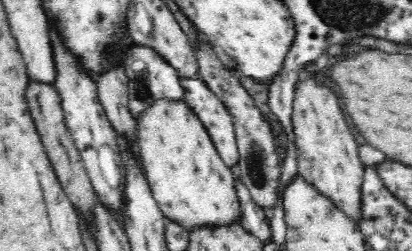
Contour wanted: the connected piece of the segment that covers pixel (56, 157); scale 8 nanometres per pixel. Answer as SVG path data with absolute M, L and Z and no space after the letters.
M28 79L27 89L25 89L25 99L30 115L33 117L36 130L39 132L42 144L50 157L53 169L62 185L63 191L70 199L70 203L78 208L78 213L91 224L93 219L93 205L97 199L96 191L91 185L87 170L82 162L79 150L75 147L71 134L68 132L65 114L62 110L60 95L53 85L39 83Z

